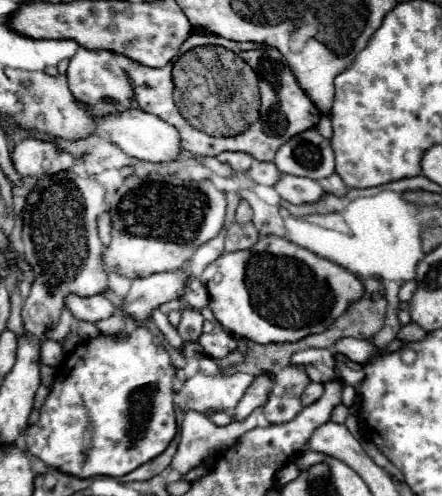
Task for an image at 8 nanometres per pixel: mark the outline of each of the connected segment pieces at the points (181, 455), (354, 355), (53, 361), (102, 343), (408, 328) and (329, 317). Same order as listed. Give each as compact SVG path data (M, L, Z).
M262 408L252 412L244 422L232 422L228 426L222 426L222 428L214 426L212 420L208 416L204 416L204 414L200 414L200 412L192 412L192 410L186 412L184 414L184 422L180 426L180 444L178 444L178 450L176 450L170 466L174 470L178 470L180 474L186 474L188 470L196 468L210 452L224 452L224 450L228 450L244 432L248 432L248 430L252 430L256 426L256 420L258 420L260 412L262 412Z
M356 338L336 340L332 350L346 356L346 358L350 358L356 364L366 364L374 354L374 346L372 346L370 340L356 340Z
M42 340L40 344L40 362L46 364L46 366L58 366L64 358L64 352L62 352L62 344L56 342L56 340Z
M138 326L126 340L100 336L76 346L56 374L54 386L40 408L40 420L24 432L24 450L46 466L76 478L120 478L162 454L176 436L172 404L174 366L170 364L168 352L152 340L152 334L144 326Z
M406 324L406 326L402 326L402 330L398 332L398 340L402 340L402 342L416 342L416 340L422 340L426 336L426 332L422 330L422 328L418 328L416 324Z
M262 236L250 250L220 254L204 270L204 278L208 280L206 290L210 294L210 310L222 328L260 344L296 342L308 334L322 332L328 324L346 312L352 300L358 300L364 294L360 280L352 272L278 236Z

